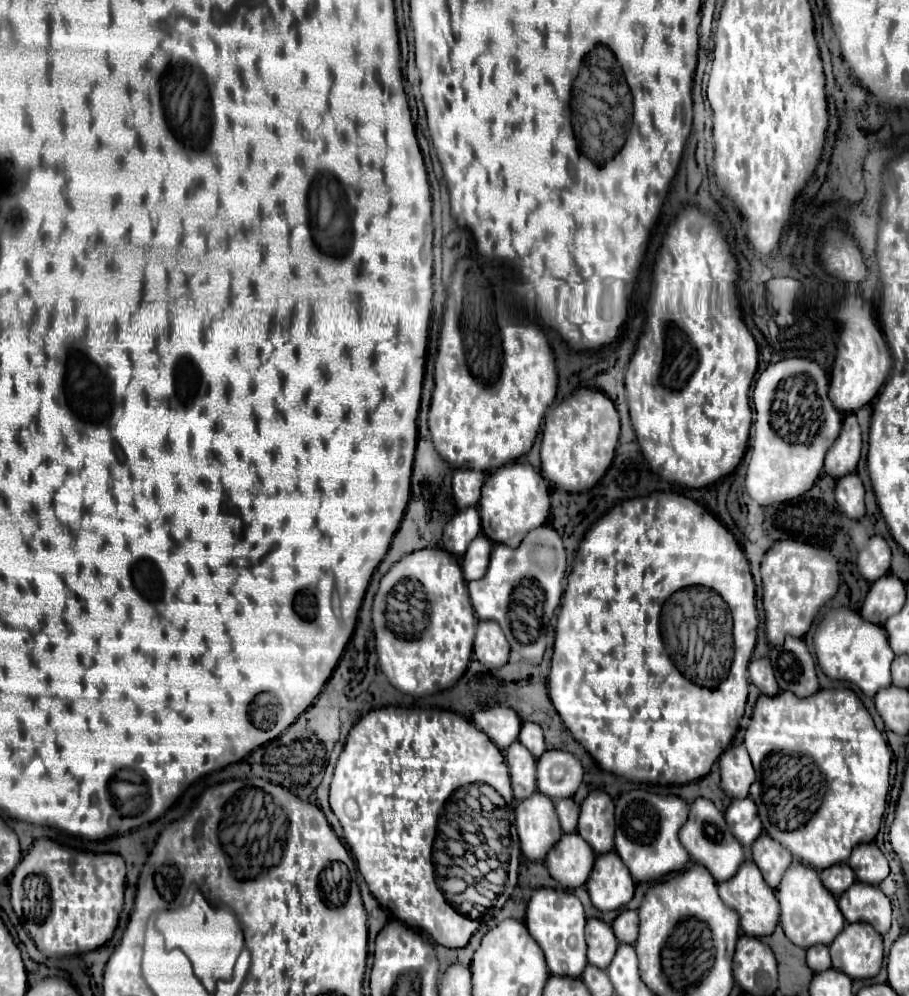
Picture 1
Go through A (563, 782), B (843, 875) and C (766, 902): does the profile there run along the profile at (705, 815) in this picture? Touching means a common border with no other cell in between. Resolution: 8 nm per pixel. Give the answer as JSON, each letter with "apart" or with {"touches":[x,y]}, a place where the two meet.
{"A":"apart","B":"apart","C":{"touches":[735,872]}}

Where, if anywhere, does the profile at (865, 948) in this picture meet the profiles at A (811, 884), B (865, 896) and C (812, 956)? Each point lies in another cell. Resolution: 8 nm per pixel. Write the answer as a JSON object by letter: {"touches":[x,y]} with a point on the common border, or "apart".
{"A":{"touches":[838,933]},"B":{"touches":[868,922]},"C":{"touches":[829,955]}}

